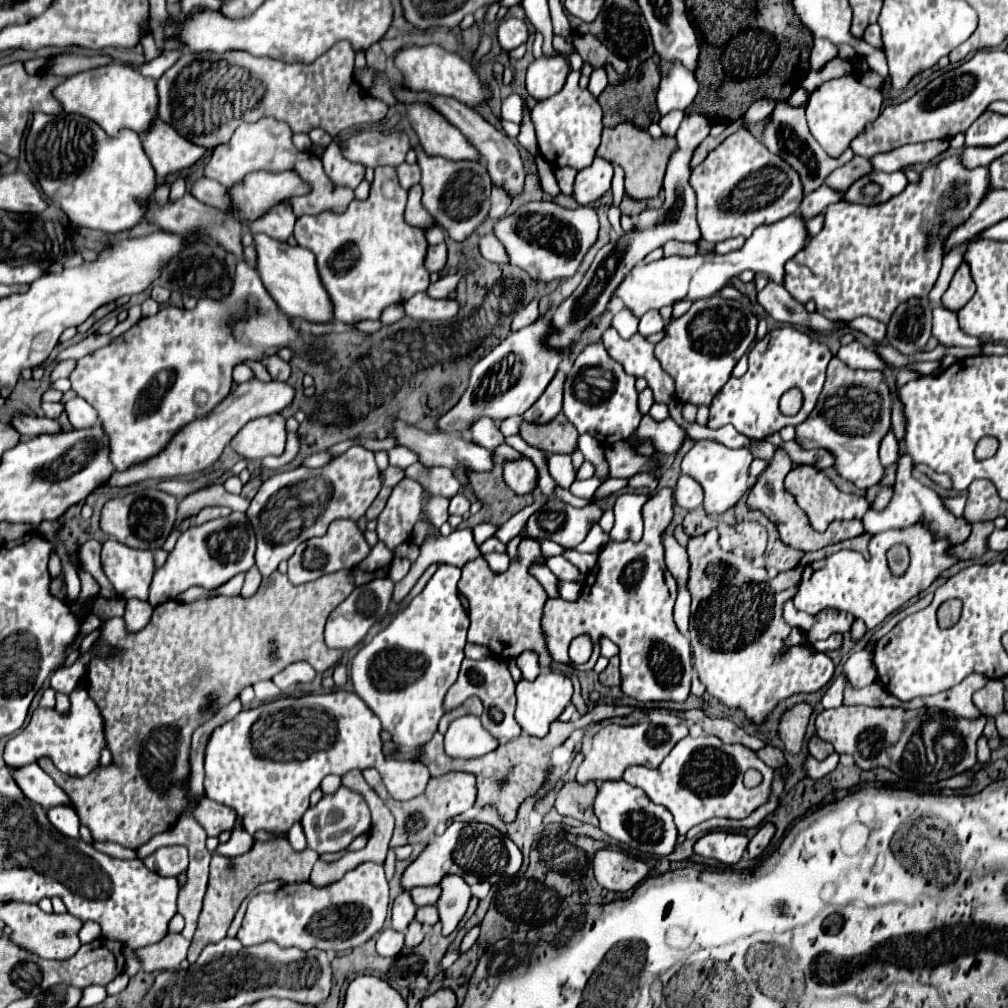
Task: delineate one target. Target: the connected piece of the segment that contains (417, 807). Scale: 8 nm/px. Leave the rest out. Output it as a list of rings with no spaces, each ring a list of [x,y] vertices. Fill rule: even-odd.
[[[370,768],[366,772],[362,772],[366,782],[380,794],[380,798],[386,802],[386,804],[400,804],[400,810],[398,810],[398,826],[394,830],[394,836],[392,836],[392,842],[390,842],[390,848],[398,848],[398,846],[406,846],[406,844],[412,844],[412,842],[418,842],[418,844],[428,844],[430,838],[434,836],[438,824],[446,824],[450,822],[452,818],[460,816],[460,812],[466,812],[468,808],[472,808],[474,804],[474,798],[476,798],[476,780],[474,776],[470,774],[464,774],[464,772],[450,772],[446,776],[438,776],[438,778],[430,778],[430,784],[426,788],[426,792],[422,796],[416,796],[414,800],[408,800],[408,802],[398,802],[394,800],[380,774]]]

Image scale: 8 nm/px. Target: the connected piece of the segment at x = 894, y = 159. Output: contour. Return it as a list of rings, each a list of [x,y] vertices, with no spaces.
[[[940,140],[940,142],[924,142],[924,144],[912,144],[912,146],[902,146],[894,152],[886,152],[886,154],[876,154],[874,158],[870,158],[874,170],[882,170],[882,172],[894,172],[894,170],[904,170],[906,166],[924,162],[928,164],[930,160],[934,160],[936,156],[940,156],[942,152],[948,150],[948,142]]]

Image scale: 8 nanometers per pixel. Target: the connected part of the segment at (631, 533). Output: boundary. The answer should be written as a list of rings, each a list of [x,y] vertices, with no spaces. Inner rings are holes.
[[[620,494],[614,504],[614,528],[610,532],[612,542],[638,542],[642,538],[642,506],[648,496],[642,494]]]

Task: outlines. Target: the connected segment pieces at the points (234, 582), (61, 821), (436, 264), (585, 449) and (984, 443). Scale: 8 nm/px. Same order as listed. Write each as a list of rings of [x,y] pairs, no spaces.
[[[244,573],[238,574],[234,578],[226,582],[226,584],[223,584],[222,586],[212,591],[226,596],[238,595],[240,594],[244,579]]]
[[[54,808],[54,812],[48,812],[48,820],[52,822],[52,826],[62,832],[68,838],[80,840],[80,820],[78,814],[70,808]]]
[[[446,244],[428,246],[426,268],[430,268],[430,272],[440,272],[440,270],[444,270],[446,260],[448,260],[448,248],[446,248]]]
[[[581,434],[578,439],[578,447],[586,461],[596,466],[595,477],[604,478],[609,474],[608,462],[604,456],[604,446],[589,434]]]
[[[982,438],[976,446],[976,458],[978,460],[984,460],[984,458],[990,458],[994,456],[994,452],[998,450],[998,440],[994,438]]]

